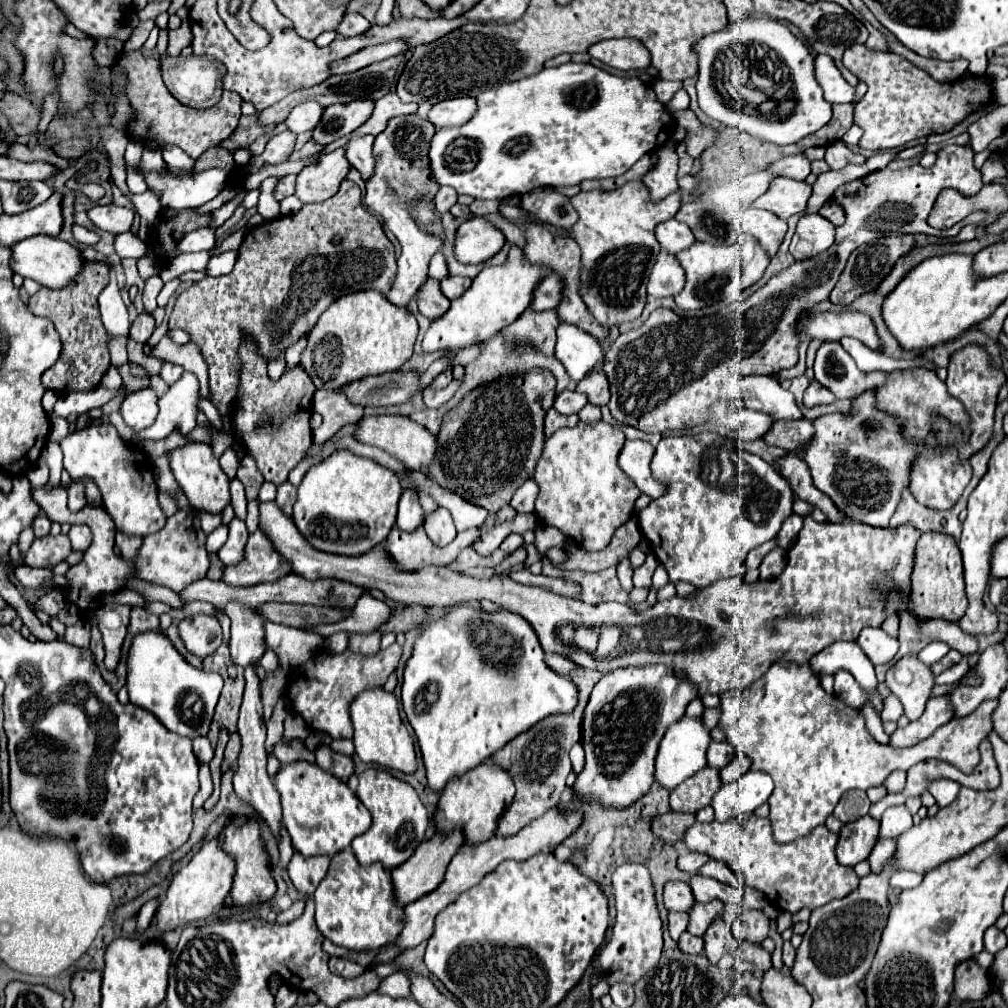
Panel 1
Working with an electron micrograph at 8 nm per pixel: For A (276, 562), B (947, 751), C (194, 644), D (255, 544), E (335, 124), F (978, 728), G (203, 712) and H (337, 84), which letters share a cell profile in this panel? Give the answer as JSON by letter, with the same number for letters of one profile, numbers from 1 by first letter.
{"A":1,"B":2,"C":3,"D":1,"E":4,"F":2,"G":5,"H":6}

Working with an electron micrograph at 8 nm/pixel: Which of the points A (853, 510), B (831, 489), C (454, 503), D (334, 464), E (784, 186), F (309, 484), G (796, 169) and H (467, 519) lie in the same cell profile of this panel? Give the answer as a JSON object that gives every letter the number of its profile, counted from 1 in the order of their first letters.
{"A":1,"B":1,"C":2,"D":3,"E":4,"F":3,"G":5,"H":2}

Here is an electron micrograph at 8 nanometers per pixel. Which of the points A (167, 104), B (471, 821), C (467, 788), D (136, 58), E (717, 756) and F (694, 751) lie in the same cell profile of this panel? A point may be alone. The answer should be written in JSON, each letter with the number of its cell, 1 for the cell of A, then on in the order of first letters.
{"A":1,"B":2,"C":2,"D":1,"E":3,"F":4}

